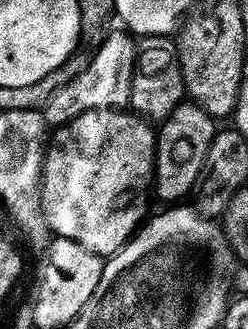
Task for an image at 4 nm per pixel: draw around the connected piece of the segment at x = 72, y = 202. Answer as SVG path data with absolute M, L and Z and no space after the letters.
M120 110L87 112L85 116L79 116L68 127L59 129L57 136L60 137L57 138L56 145L54 143L51 145L50 151L47 153L47 163L44 165L44 179L42 181L44 213L48 215L48 225L51 226L53 233L62 239L70 239L76 243L80 243L86 250L95 252L103 258L115 256L120 249L128 244L129 240L140 231L146 220L144 215L148 212L148 192L150 196L150 189L154 184L154 156L150 151L149 145L148 148L144 145L144 140L140 137L140 128L136 123L138 123L138 120L135 115L125 114Z

